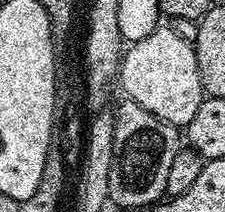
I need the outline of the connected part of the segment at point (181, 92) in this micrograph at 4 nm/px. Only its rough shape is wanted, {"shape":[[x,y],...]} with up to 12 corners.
{"shape":[[157,29],[123,50],[123,96],[186,127],[206,96],[191,40]]}

